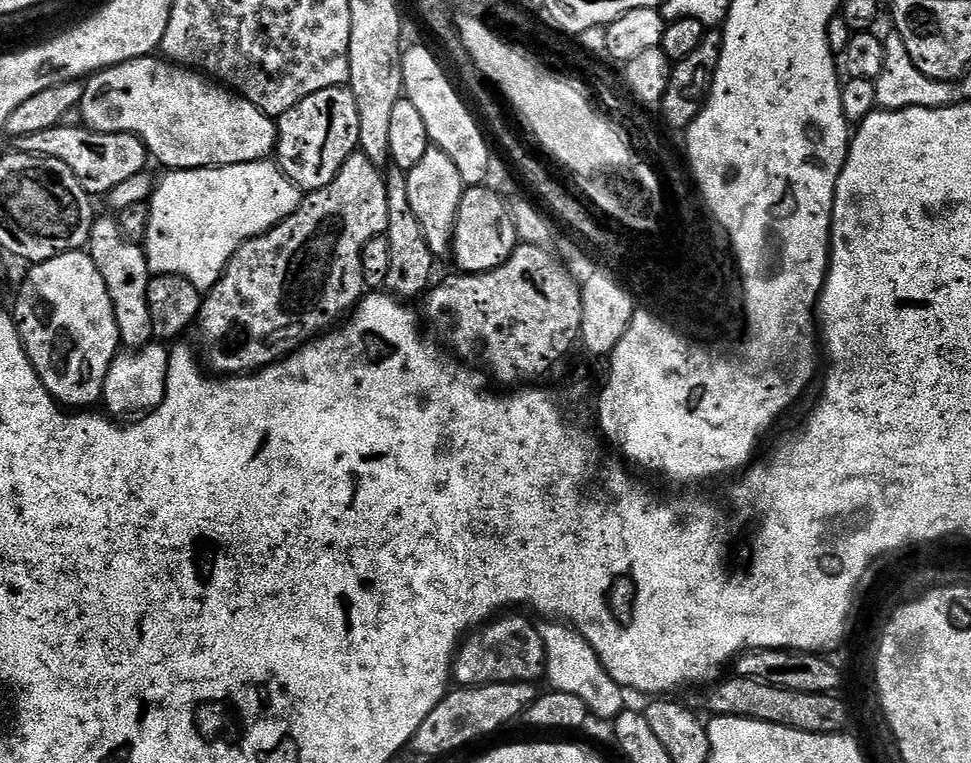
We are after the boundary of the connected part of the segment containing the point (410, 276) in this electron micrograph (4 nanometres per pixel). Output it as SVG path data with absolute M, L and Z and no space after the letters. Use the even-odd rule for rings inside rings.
M395 166L389 167L386 172L386 207L390 210L386 233L390 242L390 274L386 274L384 288L397 298L420 295L423 297L433 283L432 263L434 263L434 257L422 234L422 226L418 226L418 217L410 207L407 175L402 169Z

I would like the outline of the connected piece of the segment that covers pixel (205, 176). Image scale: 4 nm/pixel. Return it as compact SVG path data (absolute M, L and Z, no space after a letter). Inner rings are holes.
M271 159L255 160L245 164L223 164L220 168L182 168L179 170L168 170L163 173L165 176L159 177L158 183L153 187L152 195L147 201L148 205L148 229L142 241L142 247L145 256L148 257L149 273L157 276L181 276L192 283L193 286L202 294L206 294L220 281L220 275L226 270L230 258L235 252L242 247L247 240L252 240L256 236L268 232L271 228L276 227L280 221L285 220L290 214L294 214L300 208L302 199L302 189L296 185L282 169L279 163Z

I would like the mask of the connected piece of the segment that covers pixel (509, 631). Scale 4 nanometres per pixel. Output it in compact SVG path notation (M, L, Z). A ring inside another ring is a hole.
M504 614L477 626L460 641L452 662L452 680L465 688L486 687L492 683L535 685L546 676L546 646L539 627L524 616Z

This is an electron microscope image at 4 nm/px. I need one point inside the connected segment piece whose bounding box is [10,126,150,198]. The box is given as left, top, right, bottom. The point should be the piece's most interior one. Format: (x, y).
(101, 160)

